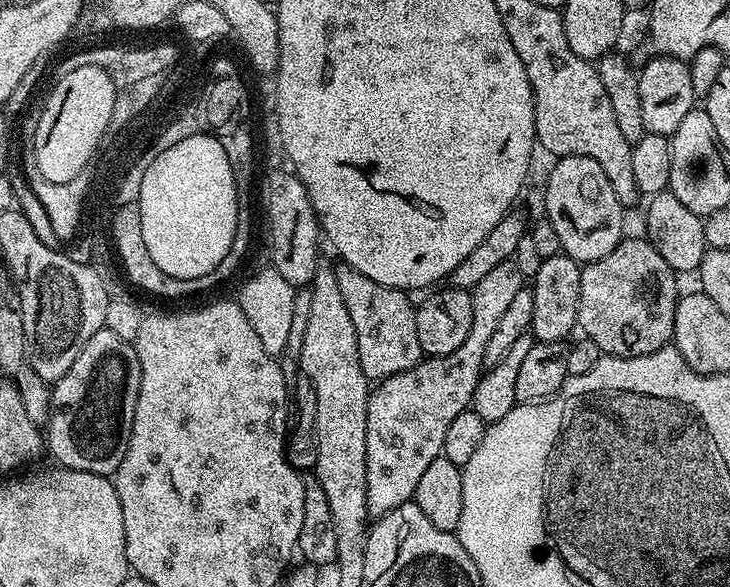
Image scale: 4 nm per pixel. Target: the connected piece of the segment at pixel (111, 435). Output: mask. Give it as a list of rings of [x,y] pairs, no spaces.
[[[102,327],[82,346],[74,366],[51,385],[52,409],[46,429],[46,448],[61,468],[111,477],[130,442],[134,406],[140,389],[140,363],[135,347]]]

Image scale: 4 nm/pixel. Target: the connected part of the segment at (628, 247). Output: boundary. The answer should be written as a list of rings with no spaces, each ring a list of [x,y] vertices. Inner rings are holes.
[[[647,238],[621,240],[606,258],[592,260],[580,269],[579,331],[606,356],[645,356],[669,347],[678,299],[676,280],[677,273]]]

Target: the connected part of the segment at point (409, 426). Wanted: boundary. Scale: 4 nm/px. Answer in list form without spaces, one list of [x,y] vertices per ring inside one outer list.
[[[512,260],[502,262],[502,266],[490,270],[478,286],[470,289],[472,293],[472,309],[474,318],[470,326],[470,334],[466,334],[466,342],[454,350],[454,354],[430,356],[420,361],[410,370],[402,374],[394,374],[390,378],[379,381],[371,389],[366,410],[366,502],[368,511],[373,517],[379,518],[384,513],[398,506],[409,503],[415,497],[418,481],[430,467],[434,458],[442,455],[446,442],[446,430],[450,422],[458,418],[458,414],[469,411],[472,395],[478,386],[484,368],[484,355],[494,330],[502,314],[509,308],[510,301],[518,295],[518,290],[526,287],[526,277],[518,270]]]

